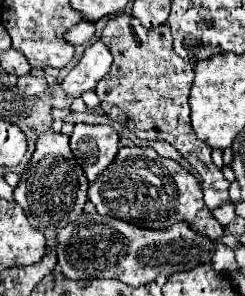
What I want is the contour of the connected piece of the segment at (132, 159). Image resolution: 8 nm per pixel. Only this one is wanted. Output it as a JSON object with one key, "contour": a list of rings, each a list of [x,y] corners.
{"contour":[[[119,148],[115,160],[89,186],[89,200],[99,214],[111,214],[119,220],[145,228],[167,228],[175,222],[189,222],[195,230],[219,240],[225,232],[221,222],[203,202],[201,182],[175,160],[161,158],[153,148]]]}

